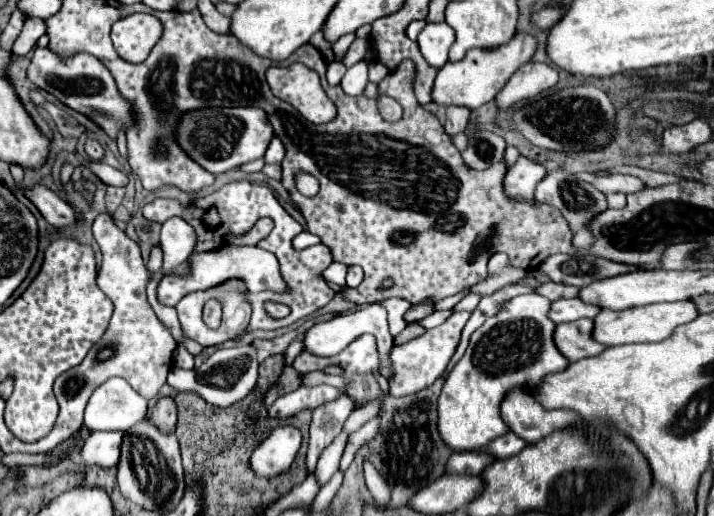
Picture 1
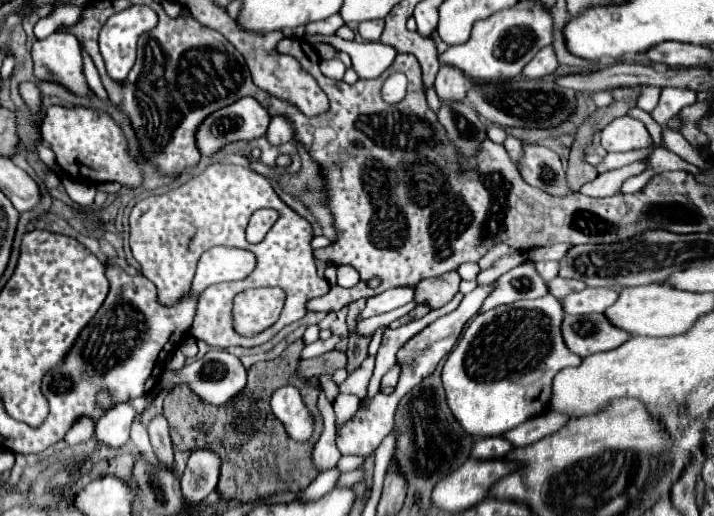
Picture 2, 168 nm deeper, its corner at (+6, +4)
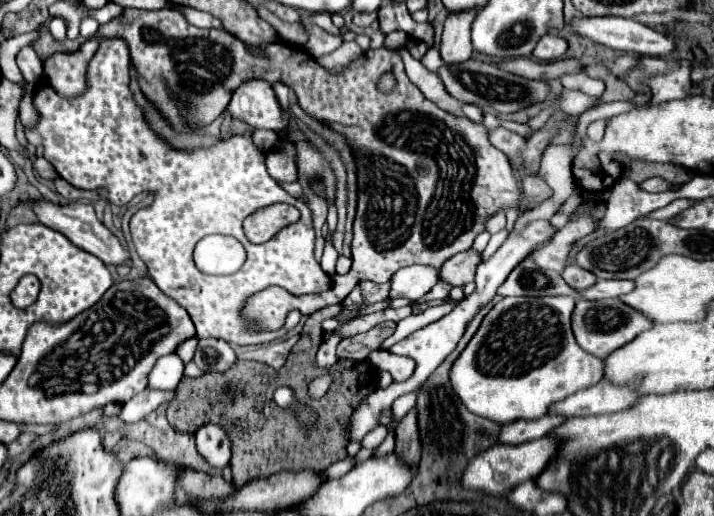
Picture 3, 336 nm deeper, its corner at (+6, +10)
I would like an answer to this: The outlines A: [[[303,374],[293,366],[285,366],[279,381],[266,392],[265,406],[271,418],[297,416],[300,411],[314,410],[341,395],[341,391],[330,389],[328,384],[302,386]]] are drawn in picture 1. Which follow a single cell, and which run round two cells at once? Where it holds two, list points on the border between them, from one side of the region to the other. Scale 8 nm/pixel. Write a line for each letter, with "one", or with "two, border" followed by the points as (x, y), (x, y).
A: two, border (301, 386), (282, 394), (268, 409)

